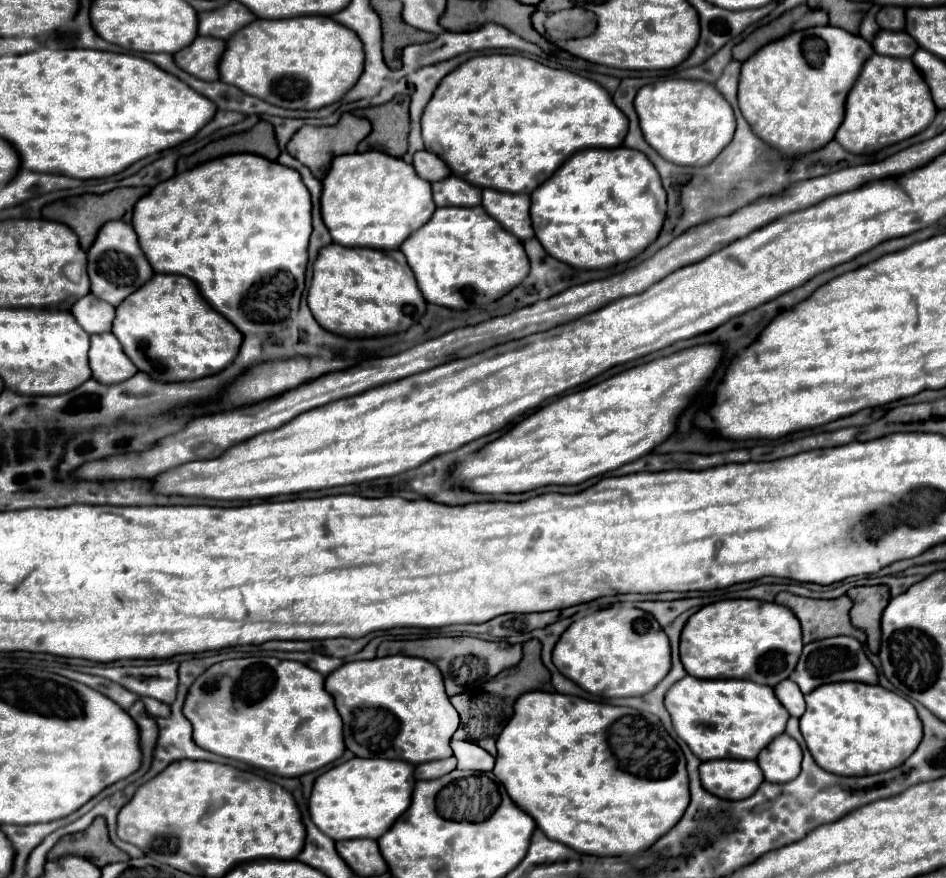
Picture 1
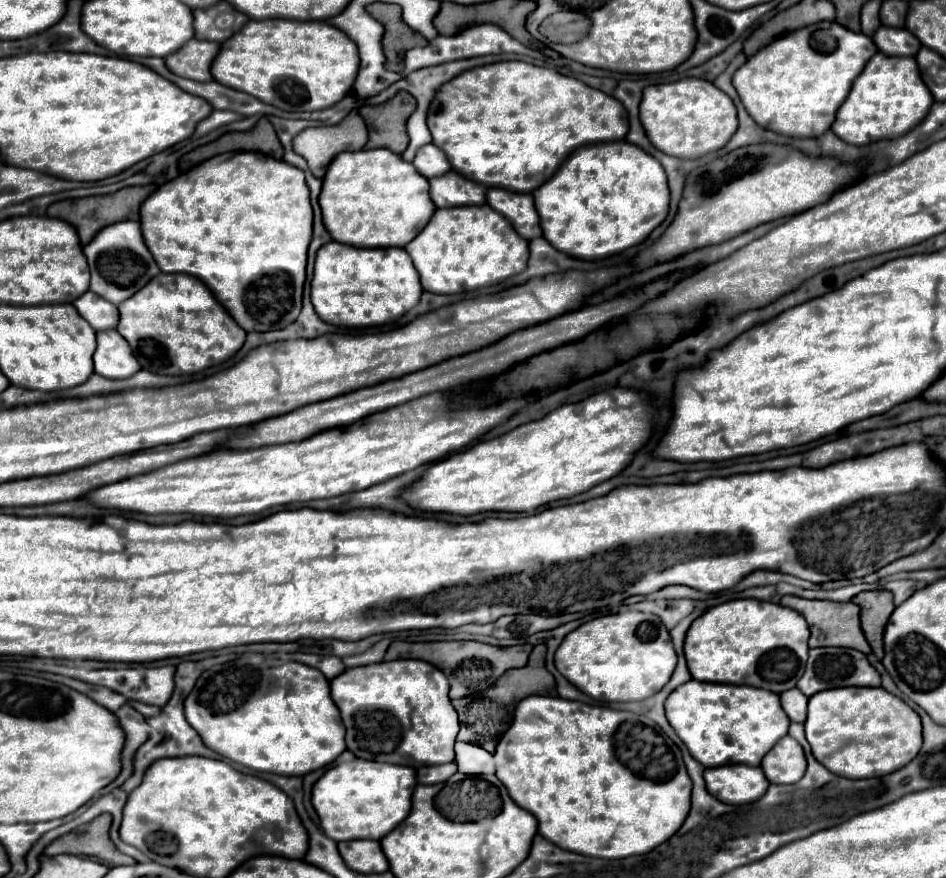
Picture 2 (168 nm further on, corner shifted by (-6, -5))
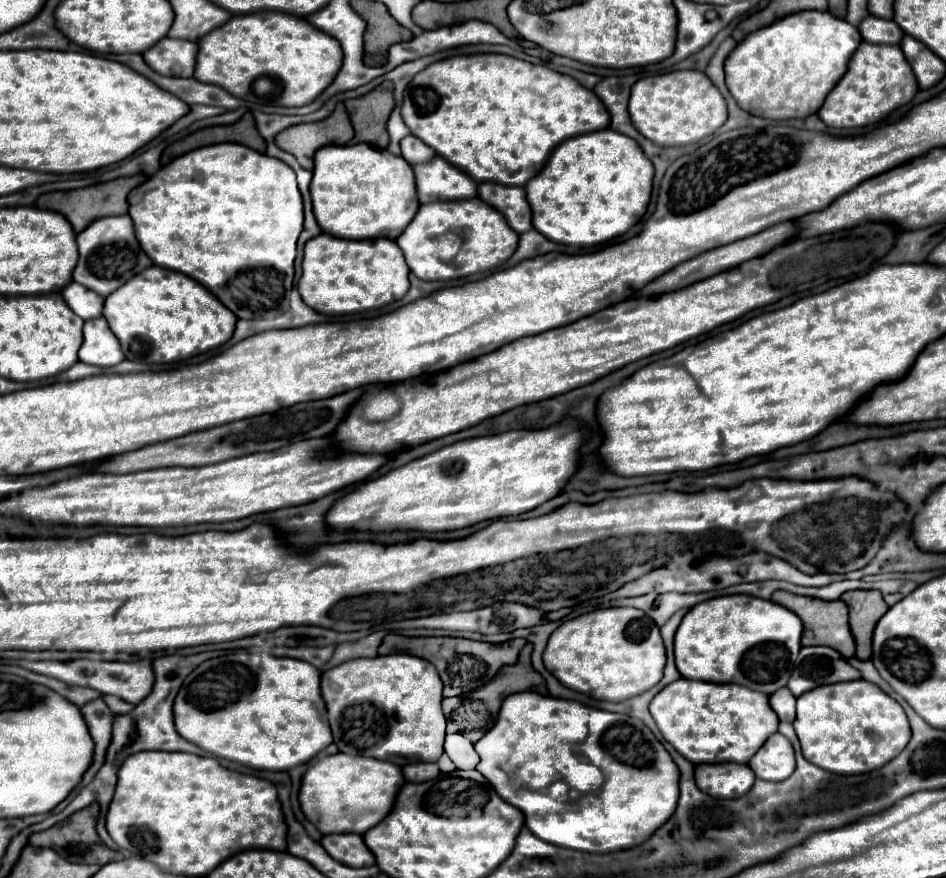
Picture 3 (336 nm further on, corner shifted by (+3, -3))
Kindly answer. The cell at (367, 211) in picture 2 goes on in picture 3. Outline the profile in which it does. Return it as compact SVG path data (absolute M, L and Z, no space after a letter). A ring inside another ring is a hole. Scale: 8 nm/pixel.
M367 143L329 145L315 153L311 199L321 231L343 239L397 239L419 209L411 165Z

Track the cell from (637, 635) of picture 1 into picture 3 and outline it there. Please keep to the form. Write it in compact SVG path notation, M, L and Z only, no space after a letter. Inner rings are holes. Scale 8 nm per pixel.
M609 607L579 615L559 625L543 651L543 665L553 677L573 691L587 693L589 697L603 701L625 701L649 691L649 687L659 683L665 667L665 647L659 627L649 615L631 607Z

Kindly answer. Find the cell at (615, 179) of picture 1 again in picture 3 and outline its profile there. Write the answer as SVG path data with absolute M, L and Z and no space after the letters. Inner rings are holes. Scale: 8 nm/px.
M613 129L593 131L567 139L553 149L545 169L527 183L527 201L533 209L533 227L555 243L563 245L601 245L627 233L647 211L653 189L653 163L631 137L613 133Z

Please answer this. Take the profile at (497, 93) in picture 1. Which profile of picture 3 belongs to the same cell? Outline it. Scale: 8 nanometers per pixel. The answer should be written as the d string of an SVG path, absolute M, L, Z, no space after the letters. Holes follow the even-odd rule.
M497 53L449 57L449 59L443 59L443 61L437 61L437 63L429 65L421 73L417 73L417 77L413 77L413 81L409 83L409 89L405 89L405 99L403 99L403 105L401 105L401 117L403 117L405 125L411 129L411 133L415 137L419 137L425 145L433 147L437 155L445 157L451 165L459 167L463 173L473 177L477 183L493 181L493 183L501 183L501 185L525 185L529 179L533 179L543 169L547 157L551 155L551 151L561 141L565 141L569 137L575 137L575 135L583 135L583 133L591 133L591 131L599 131L599 129L609 127L609 111L605 109L605 105L599 101L599 97L591 89L585 89L575 79L571 79L567 75L559 75L551 69L545 69L543 65L531 65L527 61L515 59L515 57L509 55L497 55Z

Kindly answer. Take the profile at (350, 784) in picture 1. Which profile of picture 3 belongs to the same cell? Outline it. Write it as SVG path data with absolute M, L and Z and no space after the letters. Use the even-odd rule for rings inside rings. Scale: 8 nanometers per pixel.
M337 753L311 765L301 783L299 803L305 817L323 833L365 833L393 809L397 791L405 783L401 767L361 755Z

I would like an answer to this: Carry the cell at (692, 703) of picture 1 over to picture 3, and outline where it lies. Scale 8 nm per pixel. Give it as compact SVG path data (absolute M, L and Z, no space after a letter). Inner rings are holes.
M677 679L657 693L649 711L661 735L691 763L747 763L779 725L767 695L733 683Z

